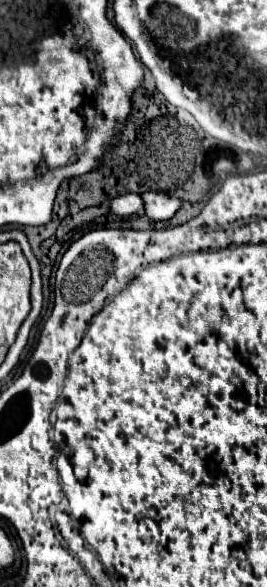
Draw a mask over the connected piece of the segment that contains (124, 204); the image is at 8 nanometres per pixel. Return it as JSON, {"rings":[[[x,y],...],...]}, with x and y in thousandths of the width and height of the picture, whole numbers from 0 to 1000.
{"rings":[[[468,329],[416,342],[416,359],[431,366],[476,370],[476,366],[528,366],[536,363],[536,336],[528,329]]]}

